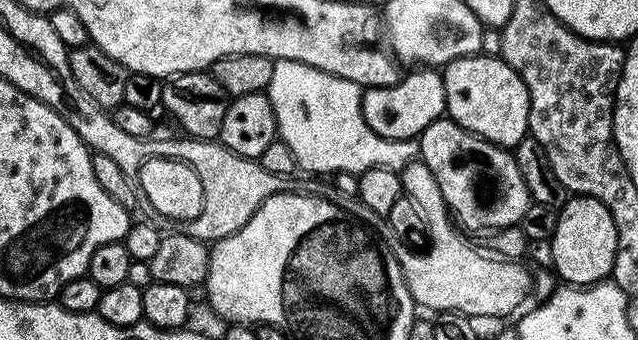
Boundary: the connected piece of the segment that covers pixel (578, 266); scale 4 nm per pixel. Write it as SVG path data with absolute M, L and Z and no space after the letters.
M573 196L563 209L559 210L560 222L551 239L552 261L556 264L556 273L568 287L591 287L607 282L615 274L616 260L620 250L620 232L614 223L614 215L598 199Z

